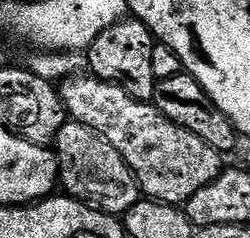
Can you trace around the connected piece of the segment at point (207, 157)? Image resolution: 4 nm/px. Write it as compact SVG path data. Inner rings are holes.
M96 77L67 78L60 84L59 96L65 114L72 122L82 128L90 127L109 142L106 144L112 150L119 152L121 163L133 174L142 196L152 199L161 195L158 203L186 204L193 194L221 174L222 152L170 121L152 102L140 103L121 87L124 86Z

